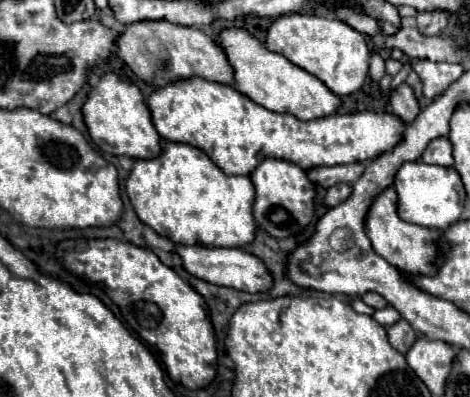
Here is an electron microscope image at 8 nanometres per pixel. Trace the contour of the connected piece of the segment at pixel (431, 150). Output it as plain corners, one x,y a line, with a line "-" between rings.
435,138
425,148
421,162
425,164
439,164
439,166
453,166
453,154
451,154
451,142
449,138

